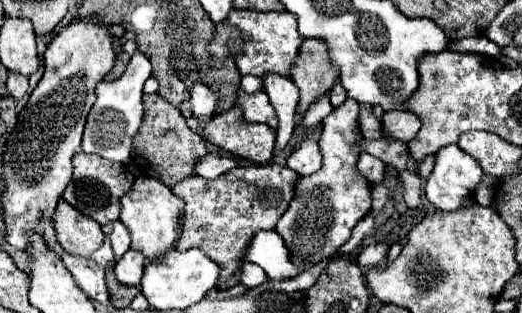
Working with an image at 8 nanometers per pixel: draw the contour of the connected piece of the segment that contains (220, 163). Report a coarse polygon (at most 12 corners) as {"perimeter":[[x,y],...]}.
{"perimeter":[[208,153],[196,163],[196,175],[216,179],[238,161],[222,153]]}

